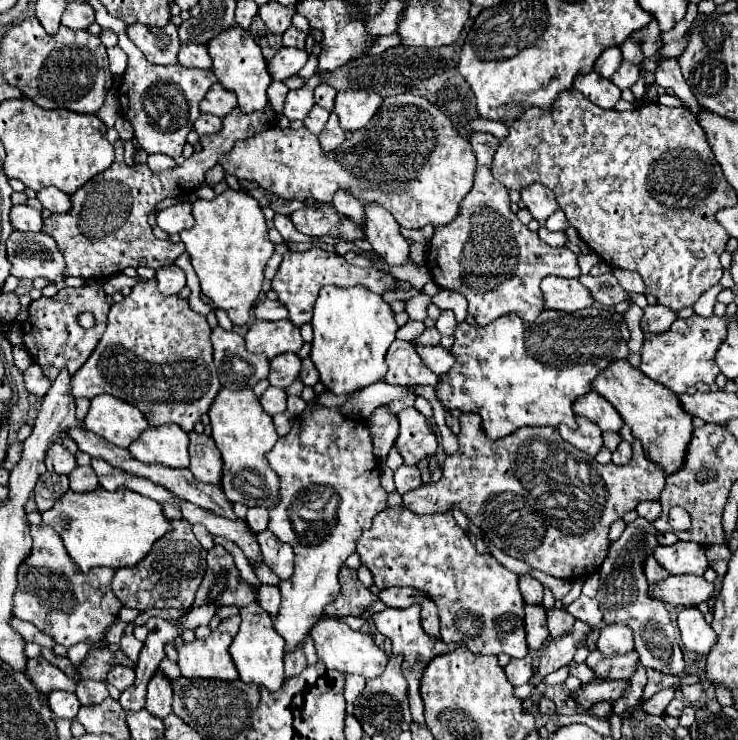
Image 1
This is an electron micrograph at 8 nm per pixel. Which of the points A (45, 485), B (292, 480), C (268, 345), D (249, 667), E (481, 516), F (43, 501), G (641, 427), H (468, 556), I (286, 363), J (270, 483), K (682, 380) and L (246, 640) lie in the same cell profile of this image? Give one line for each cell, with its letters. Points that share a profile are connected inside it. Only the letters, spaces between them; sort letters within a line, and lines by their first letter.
A F
B
C
D L
E
G
H
I
J
K

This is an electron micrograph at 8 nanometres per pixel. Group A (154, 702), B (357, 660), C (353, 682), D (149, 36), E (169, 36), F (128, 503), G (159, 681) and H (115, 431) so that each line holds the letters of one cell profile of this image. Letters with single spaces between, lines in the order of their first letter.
A G
B
C
D E
F
H

